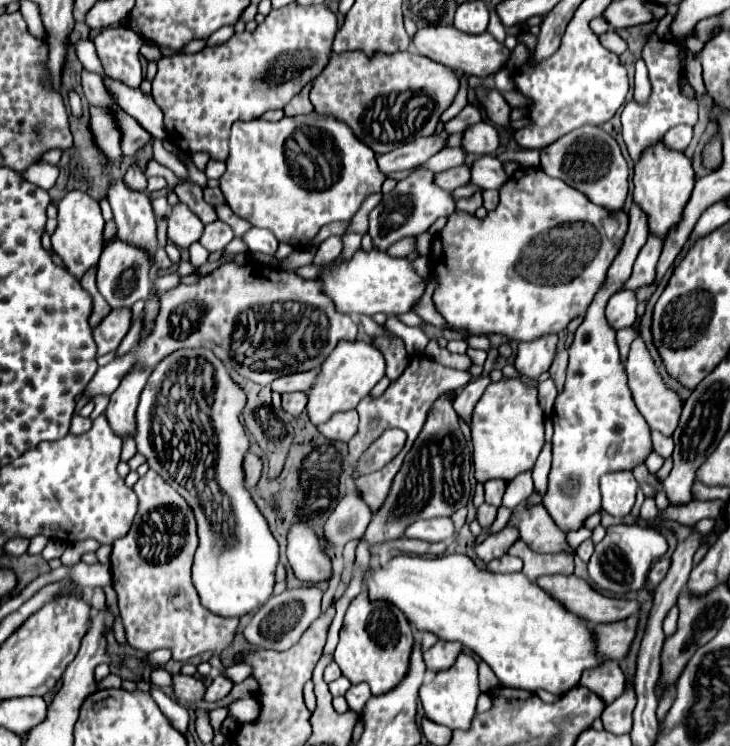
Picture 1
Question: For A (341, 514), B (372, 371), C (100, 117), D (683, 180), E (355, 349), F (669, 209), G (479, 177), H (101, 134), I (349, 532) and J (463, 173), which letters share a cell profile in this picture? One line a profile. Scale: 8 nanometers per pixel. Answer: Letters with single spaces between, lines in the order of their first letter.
A I
B E
C H
D F
G
J

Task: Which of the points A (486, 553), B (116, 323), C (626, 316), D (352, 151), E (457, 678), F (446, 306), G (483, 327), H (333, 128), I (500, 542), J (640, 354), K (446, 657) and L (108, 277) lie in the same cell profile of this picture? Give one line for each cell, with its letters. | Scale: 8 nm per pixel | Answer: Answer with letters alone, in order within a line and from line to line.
A I
B
C
D H
E
F G
J
K
L

